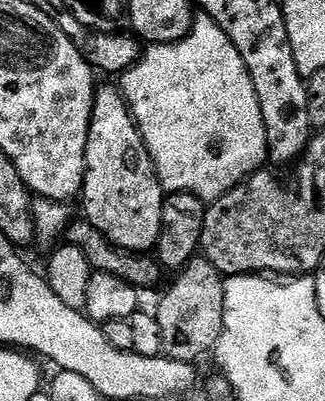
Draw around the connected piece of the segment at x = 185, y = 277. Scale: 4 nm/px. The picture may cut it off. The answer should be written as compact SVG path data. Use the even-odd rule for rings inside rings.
M195 256L184 269L177 271L175 278L178 279L167 288L156 309L162 354L172 360L194 364L201 354L209 355L220 340L226 283L223 275L204 256Z

